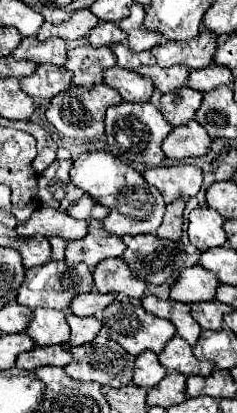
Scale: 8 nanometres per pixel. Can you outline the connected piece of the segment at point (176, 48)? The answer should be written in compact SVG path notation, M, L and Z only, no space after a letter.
M203 29L195 39L183 43L161 39L161 43L151 49L151 53L155 55L159 67L171 67L183 63L189 69L201 69L213 61L215 45L217 45L215 41L217 35L211 33L209 29Z

